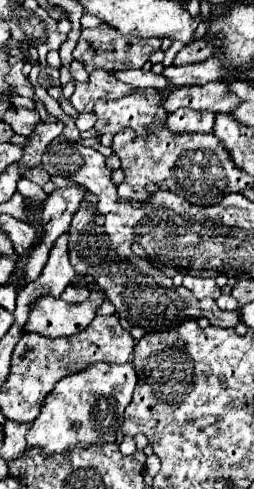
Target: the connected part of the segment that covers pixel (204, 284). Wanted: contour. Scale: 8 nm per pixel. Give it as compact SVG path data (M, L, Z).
M185 275L183 285L185 285L197 299L205 299L205 297L219 299L219 295L221 295L221 289L217 287L215 279L201 279L201 277L193 277L193 275Z

